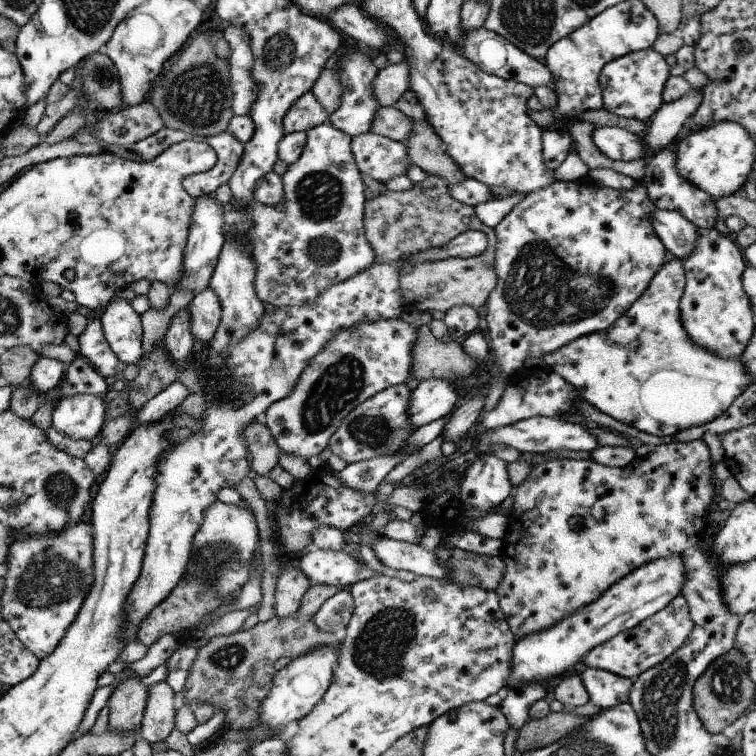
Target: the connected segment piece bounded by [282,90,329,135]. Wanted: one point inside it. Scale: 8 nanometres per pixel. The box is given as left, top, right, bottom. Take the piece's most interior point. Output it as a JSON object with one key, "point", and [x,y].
{"point":[306,113]}

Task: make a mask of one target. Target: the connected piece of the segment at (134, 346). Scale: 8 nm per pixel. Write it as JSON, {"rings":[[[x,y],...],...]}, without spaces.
{"rings":[[[114,298],[101,313],[106,342],[122,364],[137,364],[145,353],[141,317],[133,304],[124,298]]]}

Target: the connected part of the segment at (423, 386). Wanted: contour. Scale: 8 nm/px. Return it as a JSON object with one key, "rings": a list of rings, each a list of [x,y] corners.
{"rings":[[[429,378],[413,383],[408,406],[410,424],[415,429],[435,420],[447,419],[458,402],[455,383]]]}

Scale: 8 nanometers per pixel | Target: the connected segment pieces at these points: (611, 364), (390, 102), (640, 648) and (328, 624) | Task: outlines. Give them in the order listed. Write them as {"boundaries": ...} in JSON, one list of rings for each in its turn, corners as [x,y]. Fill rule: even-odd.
{"boundaries":[[[[669,257],[657,274],[654,274],[642,296],[609,329],[578,337],[566,346],[544,354],[541,364],[570,382],[578,396],[596,406],[600,412],[648,434],[662,436],[667,440],[672,439],[680,430],[712,422],[728,410],[730,404],[752,383],[752,378],[742,366],[740,358],[724,360],[710,350],[702,350],[702,346],[694,346],[694,342],[690,342],[690,336],[686,334],[680,320],[680,302],[685,286],[683,261]]],[[[406,60],[379,70],[372,82],[372,94],[379,107],[392,107],[409,90],[410,64]]],[[[682,595],[674,597],[674,600],[663,608],[640,622],[638,626],[624,630],[620,634],[614,635],[614,638],[606,640],[602,644],[594,647],[588,654],[585,654],[583,661],[590,668],[607,670],[624,678],[635,679],[670,658],[680,646],[684,646],[686,637],[690,638],[690,632],[694,630],[694,622],[690,616],[688,603]]],[[[342,589],[326,602],[312,617],[312,622],[322,632],[333,632],[337,635],[344,633],[346,625],[354,612],[354,599],[350,589]]]]}

